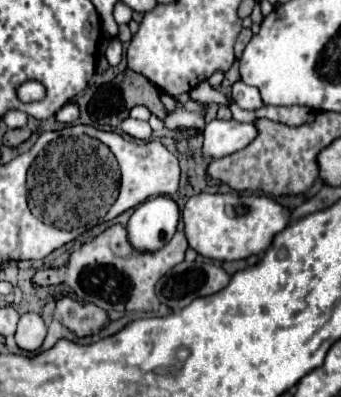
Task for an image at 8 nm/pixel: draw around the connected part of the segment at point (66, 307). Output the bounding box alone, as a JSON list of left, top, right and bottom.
[57,297,109,337]

